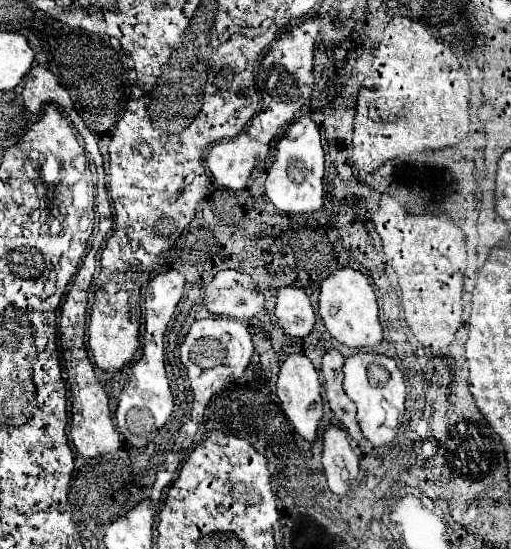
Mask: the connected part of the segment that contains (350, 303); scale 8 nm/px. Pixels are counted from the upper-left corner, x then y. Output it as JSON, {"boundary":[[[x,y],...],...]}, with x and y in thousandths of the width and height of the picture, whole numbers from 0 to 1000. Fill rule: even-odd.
{"boundary":[[[693,488],[654,492],[626,517],[626,576],[642,605],[685,634],[732,634],[748,623],[748,594],[740,583],[736,532],[724,521],[720,503]]]}

